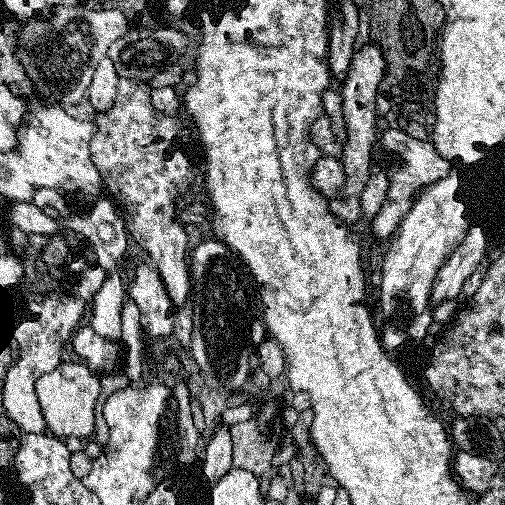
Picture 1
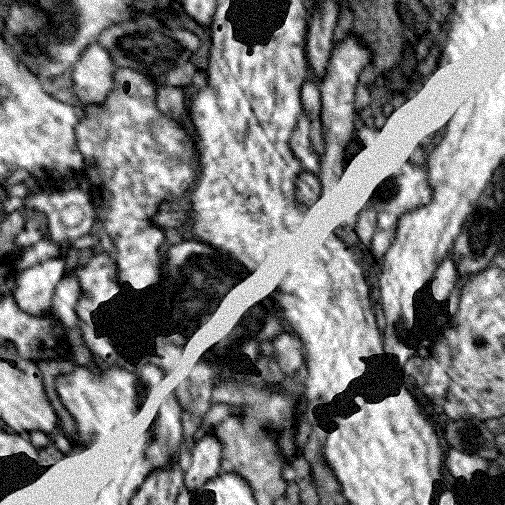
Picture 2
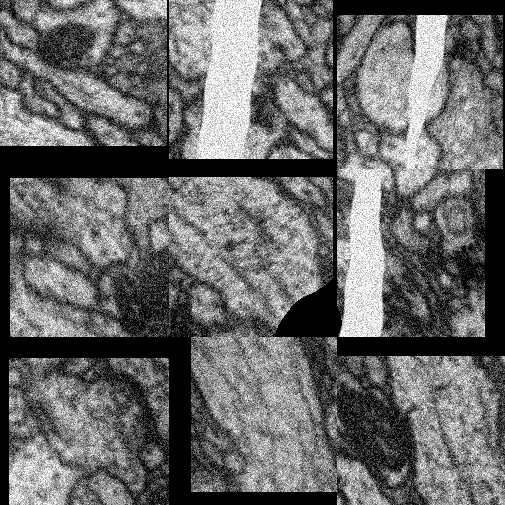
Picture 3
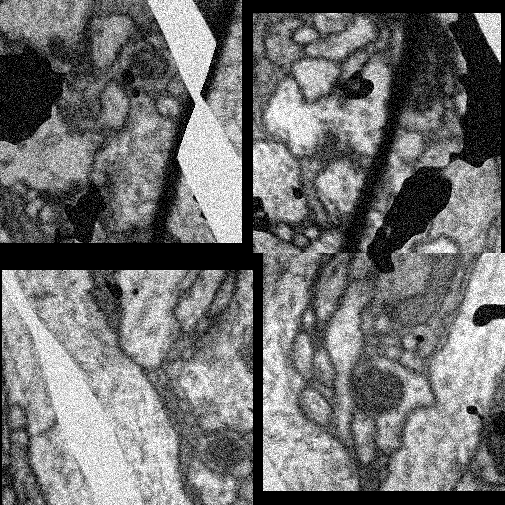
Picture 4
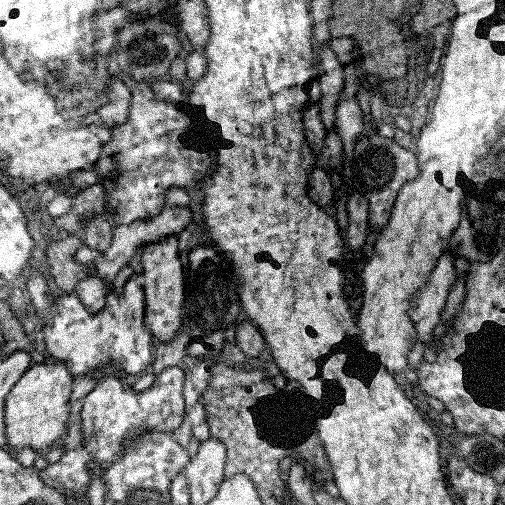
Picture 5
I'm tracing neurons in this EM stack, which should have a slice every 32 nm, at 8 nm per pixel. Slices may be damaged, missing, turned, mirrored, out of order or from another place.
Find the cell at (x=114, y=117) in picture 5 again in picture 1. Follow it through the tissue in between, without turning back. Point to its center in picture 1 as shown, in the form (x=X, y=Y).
(x=103, y=91)

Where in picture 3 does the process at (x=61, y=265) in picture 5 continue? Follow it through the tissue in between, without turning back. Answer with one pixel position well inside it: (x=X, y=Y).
(x=402, y=230)

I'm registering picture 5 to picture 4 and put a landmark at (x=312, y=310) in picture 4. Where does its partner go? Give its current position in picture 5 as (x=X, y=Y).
(x=318, y=89)

